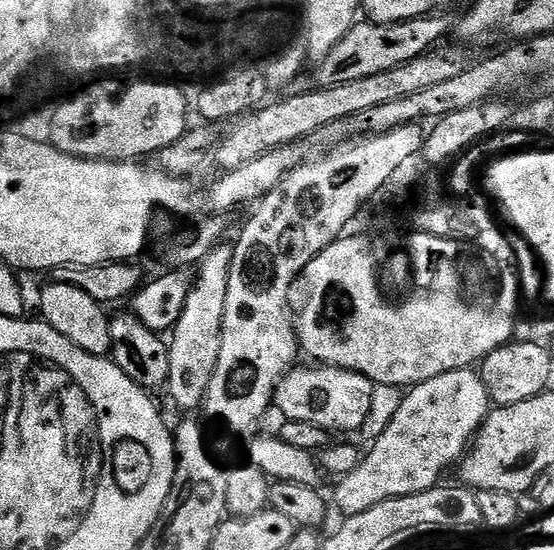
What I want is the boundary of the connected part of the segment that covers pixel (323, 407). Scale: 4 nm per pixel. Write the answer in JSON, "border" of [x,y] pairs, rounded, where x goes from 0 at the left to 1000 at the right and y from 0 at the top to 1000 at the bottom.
{"border":[[[532,665],[518,676],[513,689],[502,693],[495,709],[496,744],[511,749],[516,764],[534,767],[563,767],[563,775],[578,775],[590,789],[603,785],[652,787],[671,740],[671,720],[677,700],[657,680],[592,669],[587,665]]]}

